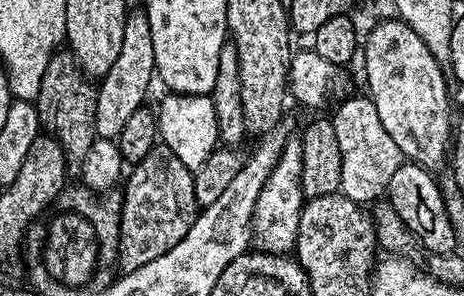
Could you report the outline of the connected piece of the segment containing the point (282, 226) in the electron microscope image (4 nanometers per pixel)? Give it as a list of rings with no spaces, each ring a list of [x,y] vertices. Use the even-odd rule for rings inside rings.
[[[288,136],[283,143],[277,163],[257,195],[255,217],[251,221],[253,245],[265,253],[290,254],[299,240],[299,217],[303,213],[305,198],[301,187],[301,163],[303,162],[303,143],[298,136]]]

